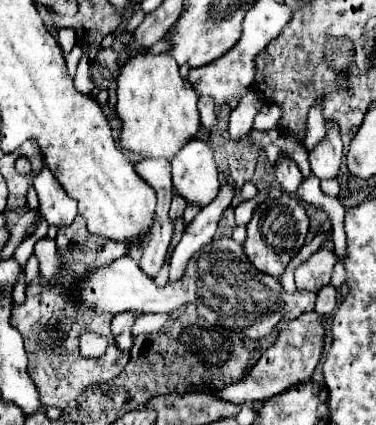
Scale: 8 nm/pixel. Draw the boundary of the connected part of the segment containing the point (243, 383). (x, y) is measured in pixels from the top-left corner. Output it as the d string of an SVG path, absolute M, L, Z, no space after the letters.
M315 311L289 321L289 325L279 333L277 341L251 367L247 377L243 377L239 383L229 385L229 389L219 391L219 397L225 401L231 401L235 405L243 405L243 403L271 399L273 395L279 395L293 385L311 381L313 369L315 369L315 365L321 357L321 351L323 351L323 335L325 335L323 325L325 325L323 317L317 315Z

